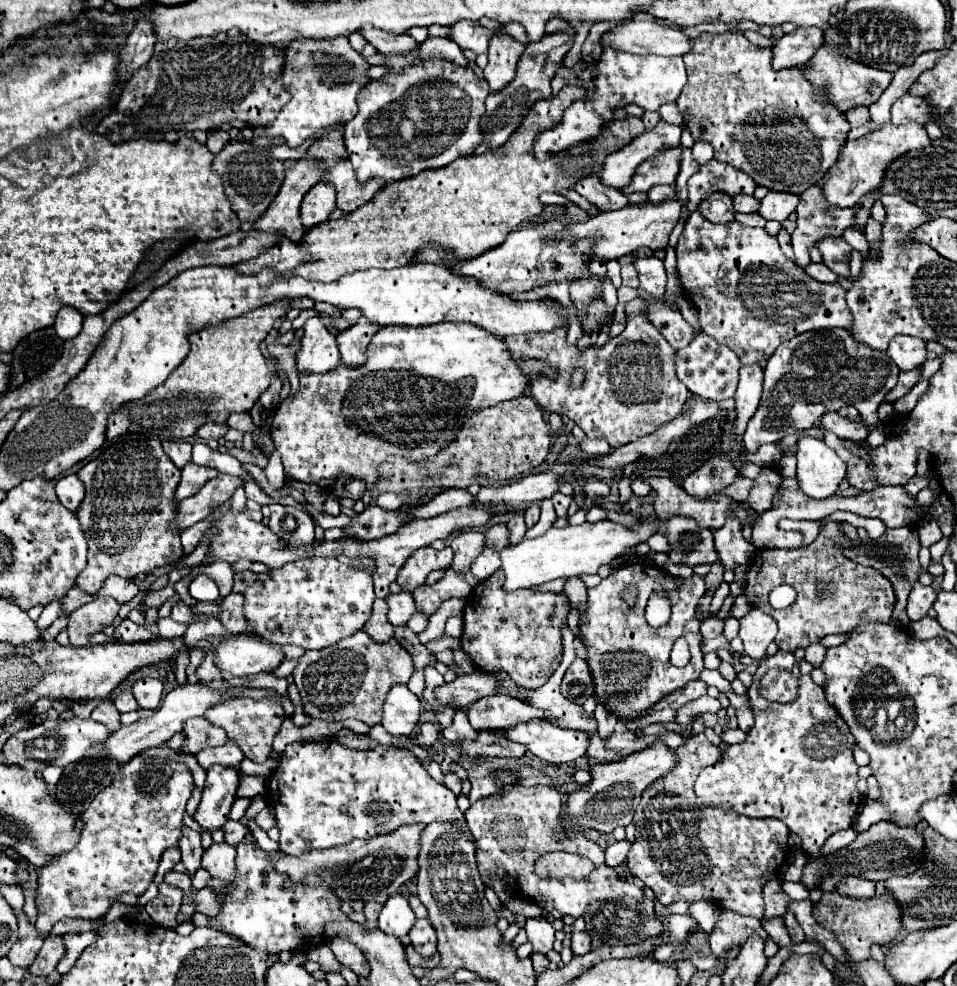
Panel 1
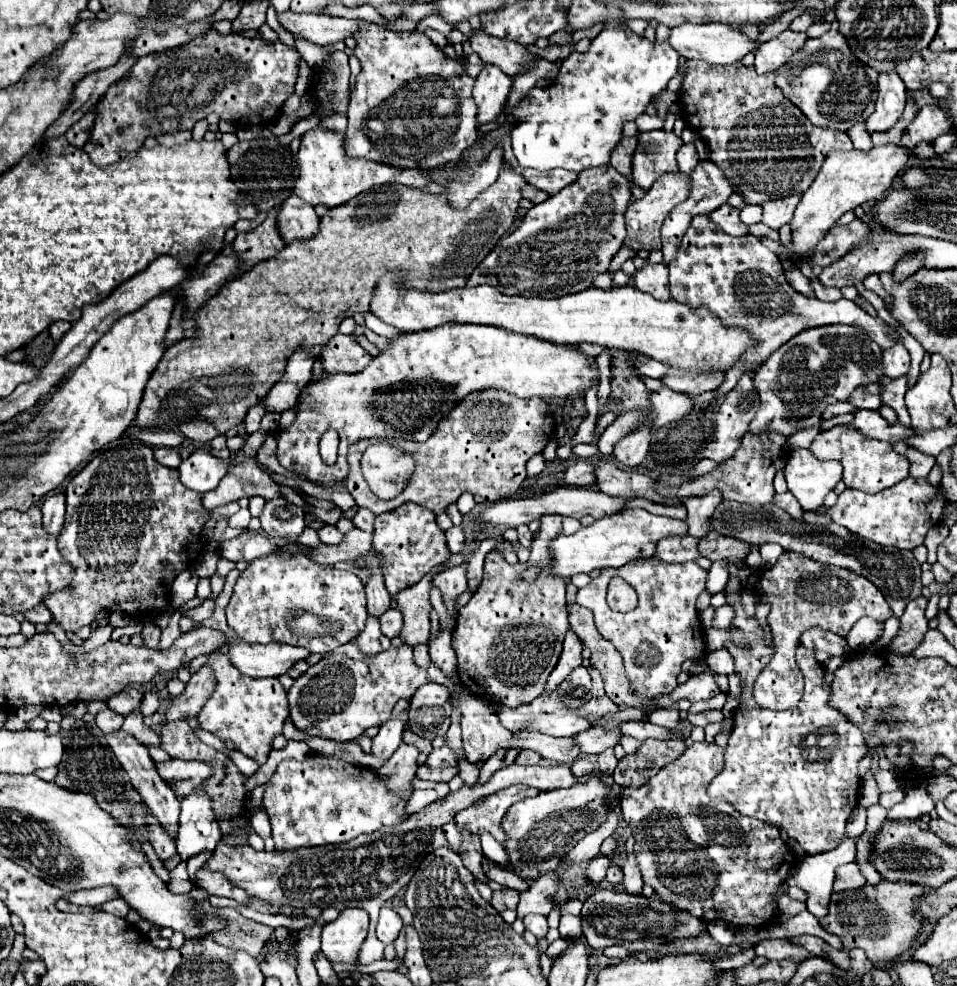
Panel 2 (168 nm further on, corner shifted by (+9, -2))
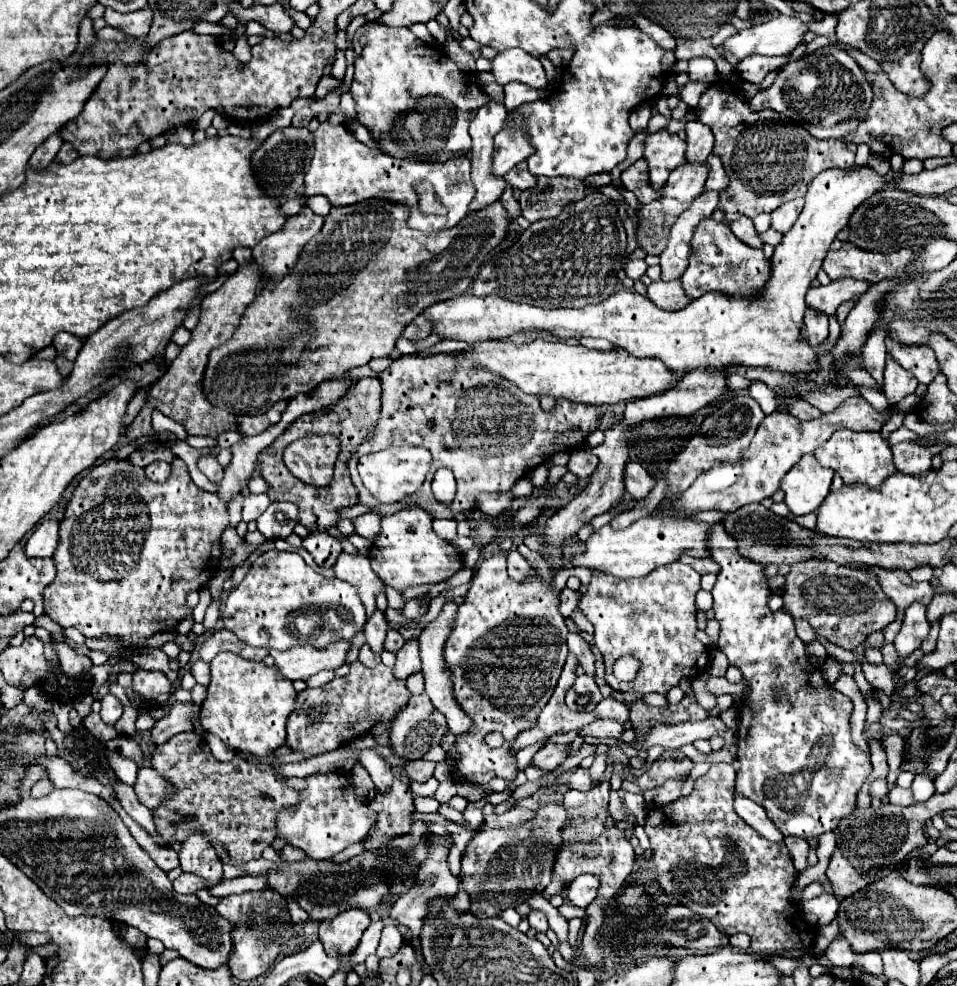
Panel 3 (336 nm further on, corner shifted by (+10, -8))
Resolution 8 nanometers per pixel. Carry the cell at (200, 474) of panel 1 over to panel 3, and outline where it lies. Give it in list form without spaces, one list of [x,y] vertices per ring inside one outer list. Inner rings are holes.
[[[204,455],[198,459],[198,469],[212,481],[212,483],[220,483],[222,479],[222,465],[216,461],[214,455]]]

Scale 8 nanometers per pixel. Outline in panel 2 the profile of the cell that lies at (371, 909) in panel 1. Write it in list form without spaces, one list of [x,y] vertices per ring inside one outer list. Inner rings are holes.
[[[347,908],[323,927],[321,951],[329,961],[355,963],[369,929],[369,915],[359,908]]]

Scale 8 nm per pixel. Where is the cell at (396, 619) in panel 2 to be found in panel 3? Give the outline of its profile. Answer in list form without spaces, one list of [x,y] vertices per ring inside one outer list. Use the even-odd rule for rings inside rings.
[[[388,629],[388,633],[386,633],[386,643],[384,643],[384,649],[388,649],[388,651],[392,651],[392,653],[396,653],[400,647],[404,645],[404,637],[402,637],[402,633],[398,631],[398,629]]]

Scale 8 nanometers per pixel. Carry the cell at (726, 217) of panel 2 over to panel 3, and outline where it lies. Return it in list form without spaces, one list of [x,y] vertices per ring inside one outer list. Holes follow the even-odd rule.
[[[740,217],[736,221],[730,221],[728,227],[746,245],[750,245],[750,247],[762,247],[762,241],[760,241],[760,237],[758,237],[758,233],[756,233],[750,217]]]

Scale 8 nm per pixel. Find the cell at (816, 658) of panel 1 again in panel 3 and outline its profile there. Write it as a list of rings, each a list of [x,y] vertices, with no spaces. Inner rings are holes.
[[[800,619],[800,623],[796,623],[796,631],[798,631],[798,637],[800,637],[806,645],[812,643],[812,641],[818,641],[816,631],[810,627],[810,623],[804,623],[802,619]]]

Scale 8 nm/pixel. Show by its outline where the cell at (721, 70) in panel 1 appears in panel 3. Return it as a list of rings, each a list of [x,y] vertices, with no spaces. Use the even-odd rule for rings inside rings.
[[[710,85],[696,107],[698,121],[708,125],[714,133],[714,155],[720,155],[730,185],[720,193],[720,209],[728,221],[742,215],[756,217],[758,213],[772,213],[782,203],[804,197],[808,183],[824,169],[854,165],[854,153],[836,139],[820,141],[808,135],[798,123],[772,109],[752,111],[748,101],[738,101],[728,87]]]

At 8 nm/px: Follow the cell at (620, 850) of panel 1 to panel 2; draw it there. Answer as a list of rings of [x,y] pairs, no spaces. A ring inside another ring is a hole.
[[[597,857],[597,859],[593,859],[589,865],[587,865],[587,869],[585,869],[585,877],[587,877],[587,881],[589,883],[601,883],[603,879],[605,879],[605,873],[607,873],[607,869],[609,869],[609,859],[607,857]]]

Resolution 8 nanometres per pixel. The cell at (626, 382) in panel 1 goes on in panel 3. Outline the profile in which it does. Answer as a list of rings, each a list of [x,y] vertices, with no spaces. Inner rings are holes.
[[[630,461],[624,467],[624,485],[626,493],[630,493],[634,499],[646,499],[656,481],[646,473],[646,469],[640,463]]]

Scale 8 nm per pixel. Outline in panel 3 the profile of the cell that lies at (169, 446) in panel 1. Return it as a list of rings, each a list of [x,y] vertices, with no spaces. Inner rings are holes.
[[[154,461],[154,463],[150,463],[146,467],[146,475],[152,481],[164,481],[170,475],[170,463],[166,463],[166,461]]]

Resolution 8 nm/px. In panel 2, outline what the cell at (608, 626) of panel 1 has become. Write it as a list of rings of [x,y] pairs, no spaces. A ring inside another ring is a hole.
[[[657,557],[635,559],[619,569],[603,569],[599,577],[577,593],[577,603],[595,615],[597,631],[623,655],[623,665],[631,687],[643,697],[659,697],[677,687],[683,661],[699,661],[705,653],[703,625],[695,609],[699,593],[705,589],[707,571],[695,563],[665,563]],[[613,577],[623,577],[639,595],[639,605],[629,613],[613,613],[607,605],[607,585]]]

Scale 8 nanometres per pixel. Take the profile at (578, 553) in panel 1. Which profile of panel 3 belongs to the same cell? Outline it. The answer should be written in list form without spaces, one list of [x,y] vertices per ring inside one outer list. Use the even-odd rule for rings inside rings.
[[[648,517],[634,521],[626,529],[612,529],[610,525],[604,525],[588,537],[580,553],[570,557],[570,563],[572,567],[602,571],[602,573],[616,575],[620,579],[644,577],[652,569],[676,561],[682,553],[690,557],[708,557],[706,551],[708,527],[710,527],[708,523],[700,523],[692,519],[648,519]]]

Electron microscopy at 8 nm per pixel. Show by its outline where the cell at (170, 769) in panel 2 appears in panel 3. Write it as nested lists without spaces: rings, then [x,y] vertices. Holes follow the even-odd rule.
[[[140,767],[134,791],[136,791],[140,803],[152,811],[156,807],[160,807],[164,801],[172,799],[176,793],[176,789],[172,785],[168,787],[168,781],[152,767]]]

